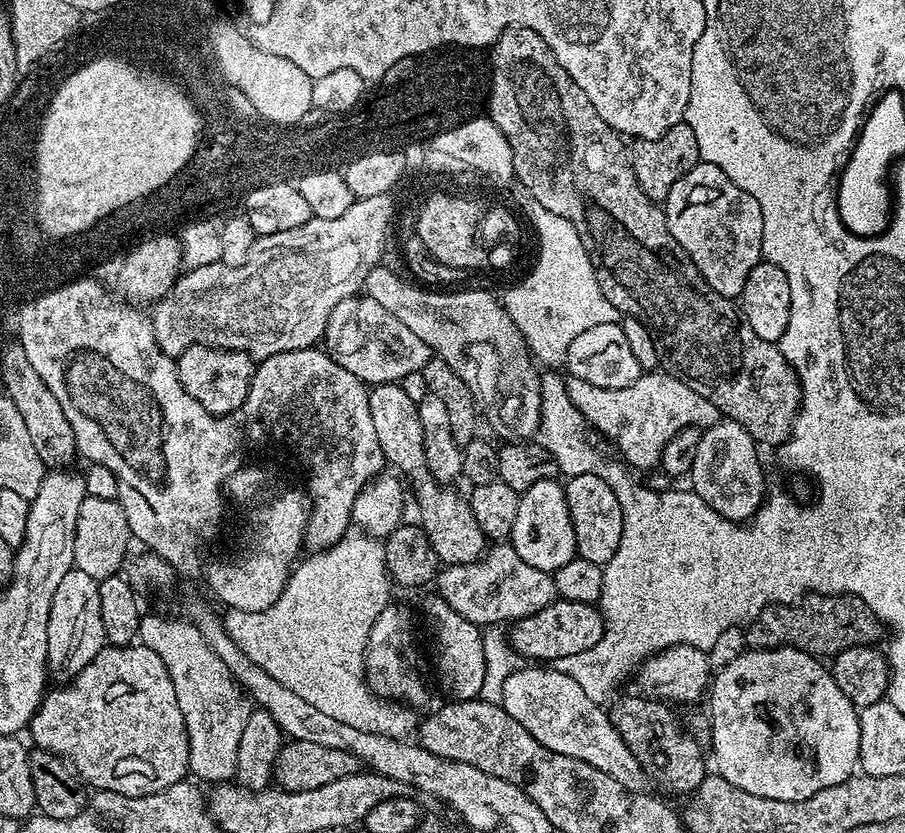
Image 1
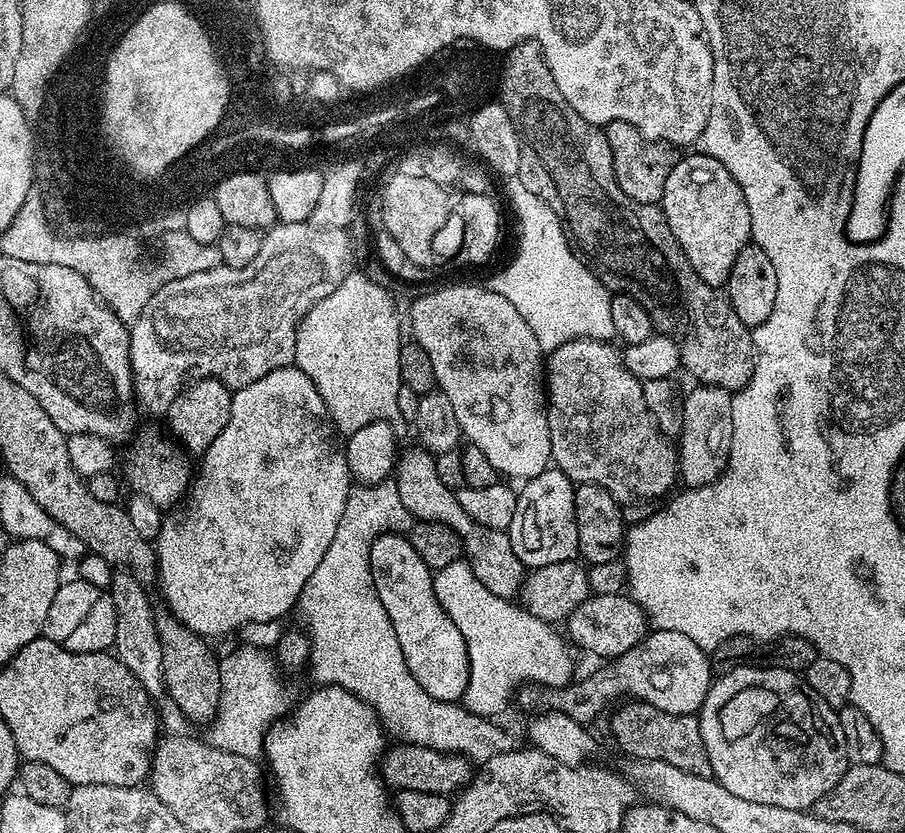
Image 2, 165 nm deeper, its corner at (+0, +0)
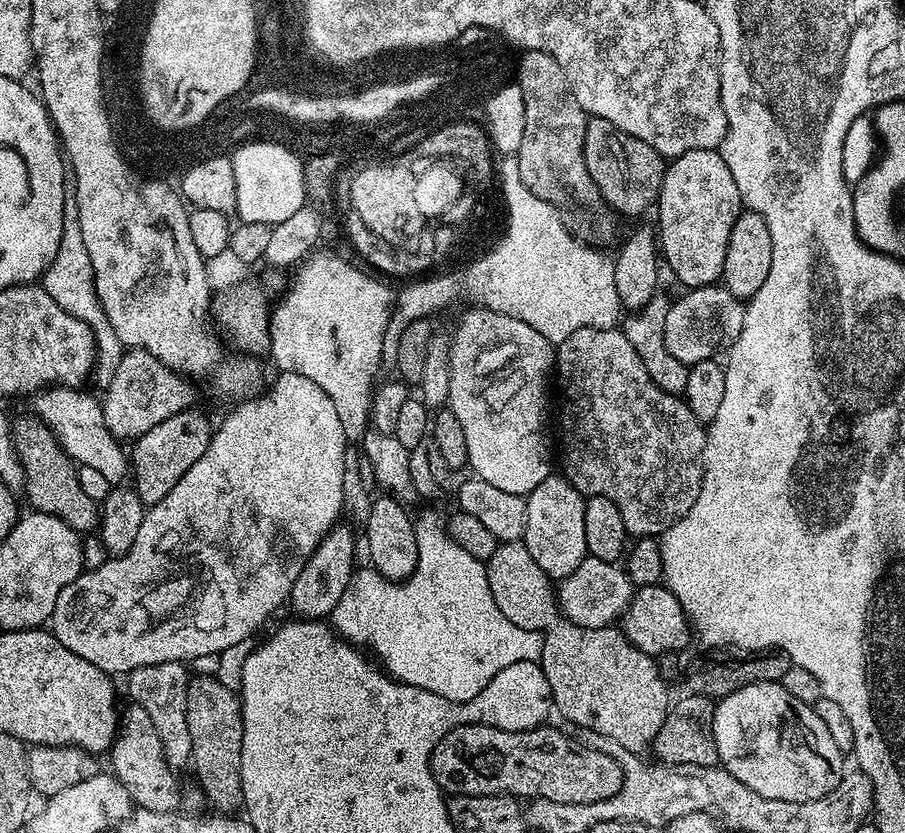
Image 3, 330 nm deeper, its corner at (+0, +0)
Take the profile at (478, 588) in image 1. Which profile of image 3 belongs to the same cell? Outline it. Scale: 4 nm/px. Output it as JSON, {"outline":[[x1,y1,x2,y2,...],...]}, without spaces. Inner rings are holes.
{"outline":[[587,555,574,574,559,581,558,608,563,619,580,628,607,628,621,619,633,593,633,582,619,563,602,562,602,558]]}

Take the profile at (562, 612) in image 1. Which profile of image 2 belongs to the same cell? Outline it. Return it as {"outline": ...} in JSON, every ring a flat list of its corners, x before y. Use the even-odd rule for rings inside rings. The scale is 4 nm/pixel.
{"outline":[[620,593,589,595,577,610,568,616,566,627,571,640,600,660,616,659,641,643,648,633,648,619,631,595]]}

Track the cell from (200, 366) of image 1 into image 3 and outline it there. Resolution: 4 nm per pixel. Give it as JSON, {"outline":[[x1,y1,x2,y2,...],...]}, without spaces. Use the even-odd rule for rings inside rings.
{"outline":[[185,410,174,414,166,418,166,422,158,422,158,426,135,441,136,449,130,452,130,468,134,480,136,476,134,487,145,506,162,502,162,498,166,498,166,494,178,486,182,474,186,474,186,470,190,470,190,466,194,466,194,462,206,454,214,428,211,423,208,425,208,420,202,413,196,411]]}

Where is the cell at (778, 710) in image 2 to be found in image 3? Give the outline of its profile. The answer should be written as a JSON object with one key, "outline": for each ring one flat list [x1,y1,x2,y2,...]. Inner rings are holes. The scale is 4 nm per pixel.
{"outline":[[767,680,766,682,747,684,734,690,734,694,719,697,715,701,715,706,714,746,718,746,720,764,730,774,734,774,734,778,738,778,738,782,750,786,750,790,754,790,754,794,762,794,762,798,778,798,778,802,810,802,814,798,822,798,826,794,830,794,830,790,834,790,834,786,840,784,846,771,845,753,840,752,837,744,834,743,834,738,830,738,830,730,826,730,826,722,822,722,822,718,818,718,815,707,802,702,802,698,794,698,794,694,790,694,790,690,786,690,786,686,782,682]]}

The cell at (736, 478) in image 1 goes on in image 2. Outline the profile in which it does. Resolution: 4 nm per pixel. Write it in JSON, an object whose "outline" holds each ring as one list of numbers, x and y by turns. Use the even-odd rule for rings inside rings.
{"outline":[[709,384,696,386,692,393,684,396,682,430,678,437,679,479,685,480,688,488,701,488,714,483,728,466,730,442,732,441,733,393,725,388]]}

